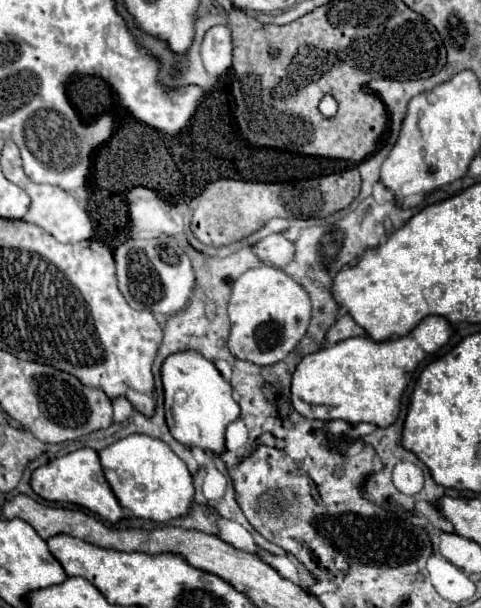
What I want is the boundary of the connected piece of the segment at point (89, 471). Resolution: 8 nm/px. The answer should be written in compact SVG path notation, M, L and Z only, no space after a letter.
M80 448L76 452L70 452L66 456L46 462L44 466L38 466L32 472L30 486L40 498L44 498L48 502L72 502L72 504L78 504L78 506L98 514L100 518L104 518L108 522L118 522L122 518L122 506L118 504L116 496L112 494L104 474L102 474L98 454L92 448Z

